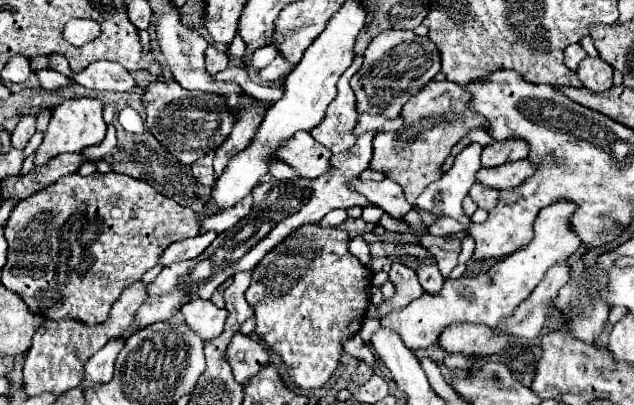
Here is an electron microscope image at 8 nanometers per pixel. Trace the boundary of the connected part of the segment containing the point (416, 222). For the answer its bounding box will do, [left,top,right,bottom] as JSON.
[403,208,426,235]

